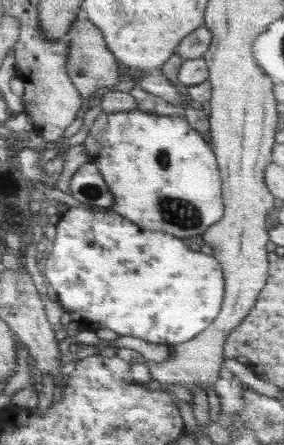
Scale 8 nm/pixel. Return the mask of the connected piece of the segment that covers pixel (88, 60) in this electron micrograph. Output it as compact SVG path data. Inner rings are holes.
M76 19L71 24L71 30L68 35L67 73L76 90L85 99L88 99L92 92L98 92L98 90L104 92L111 89L112 84L118 84L120 70L118 70L116 58L110 54L111 50L108 50L103 32L94 23L88 20Z

